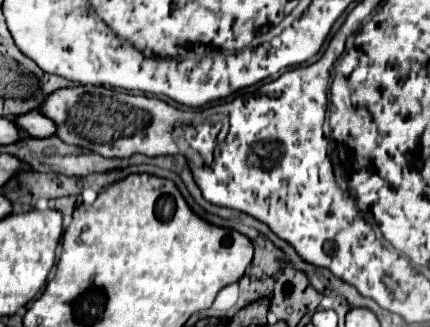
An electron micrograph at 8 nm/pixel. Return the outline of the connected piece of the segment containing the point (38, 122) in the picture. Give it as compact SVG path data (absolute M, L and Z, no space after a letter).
M29 112L21 116L21 120L17 120L17 126L33 138L49 138L57 134L55 122L41 112Z

